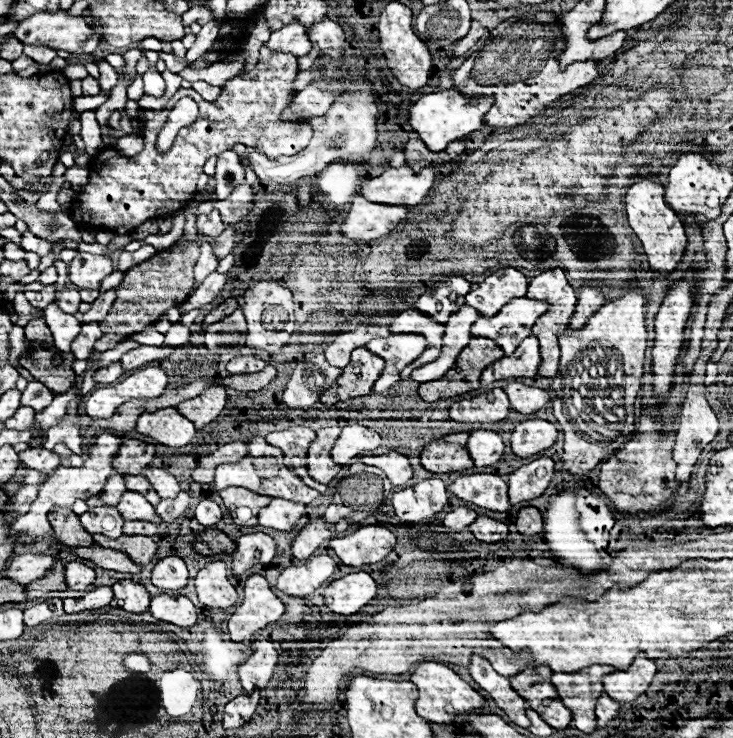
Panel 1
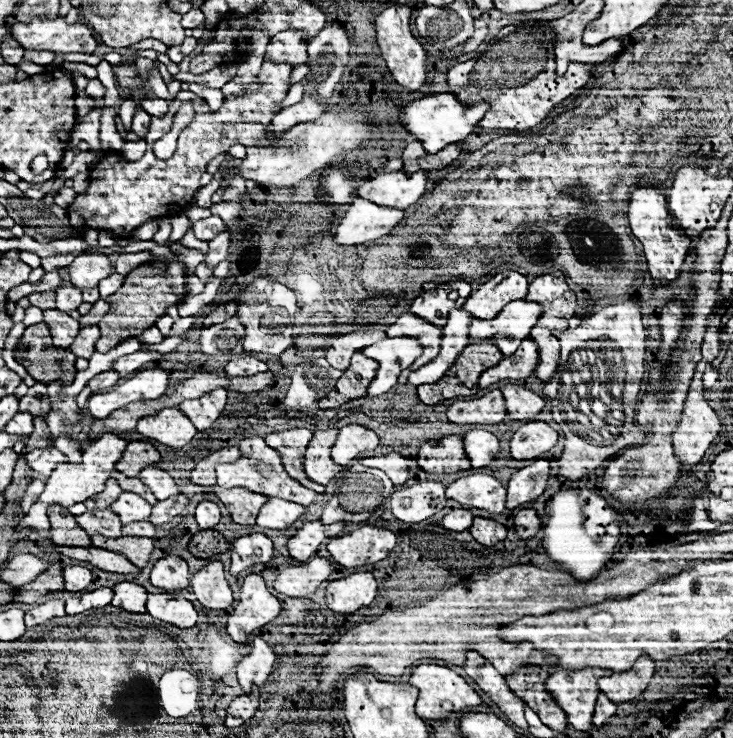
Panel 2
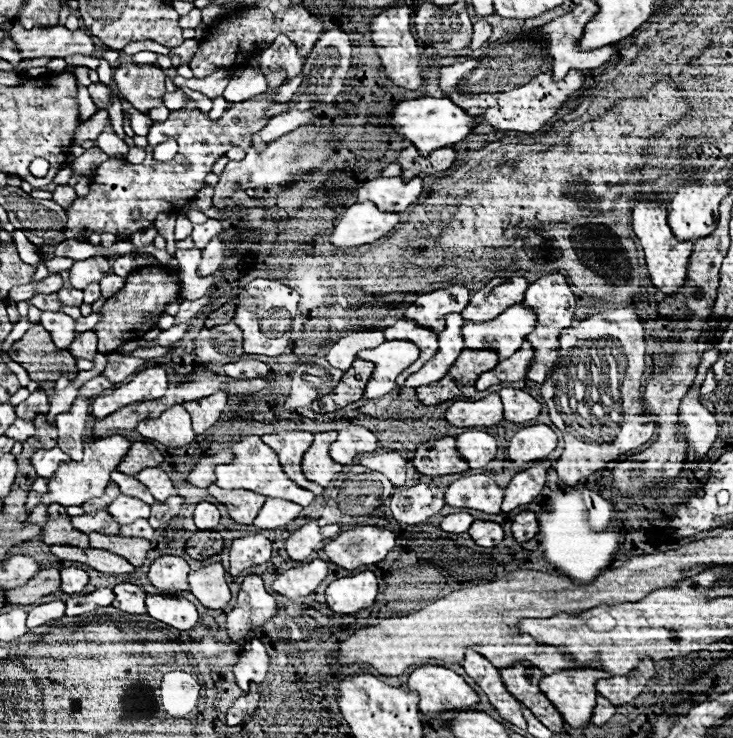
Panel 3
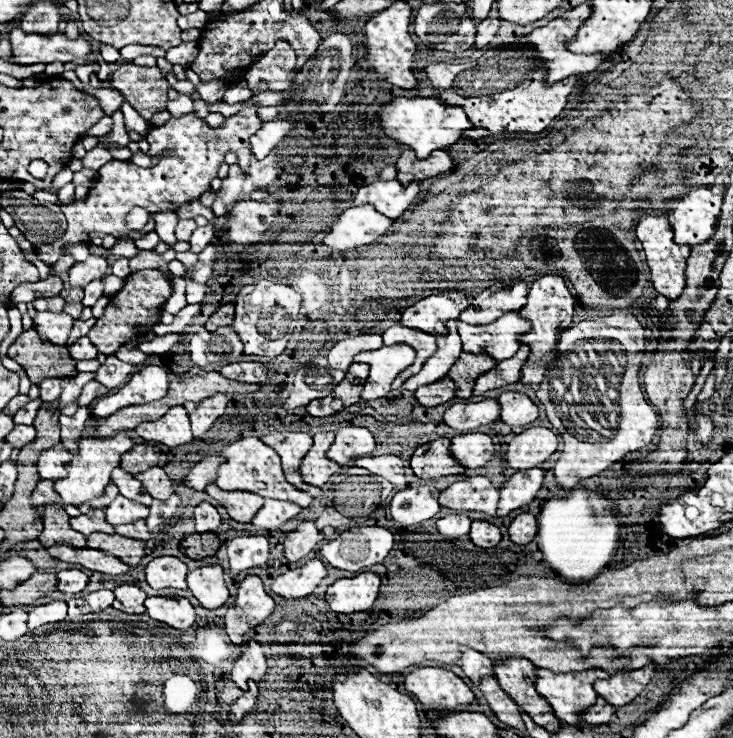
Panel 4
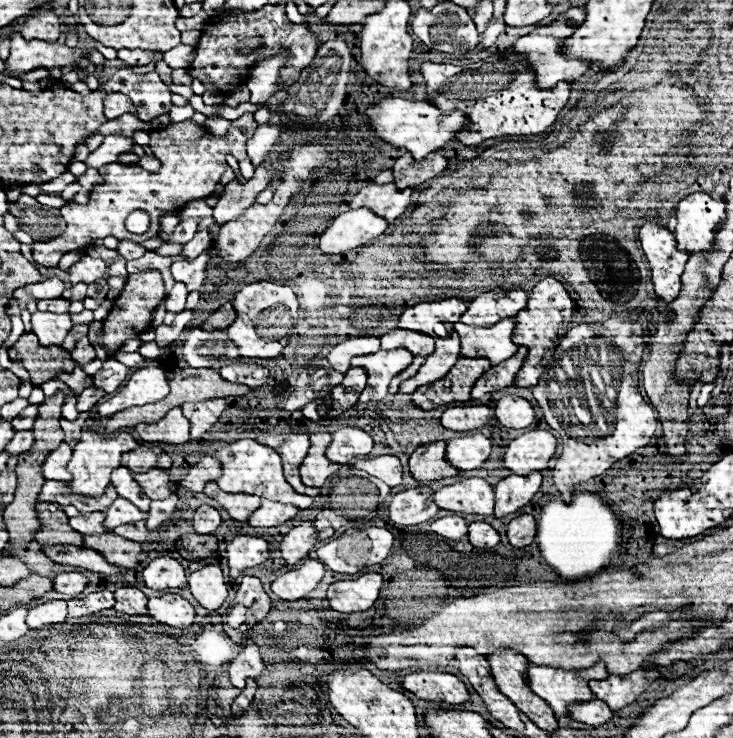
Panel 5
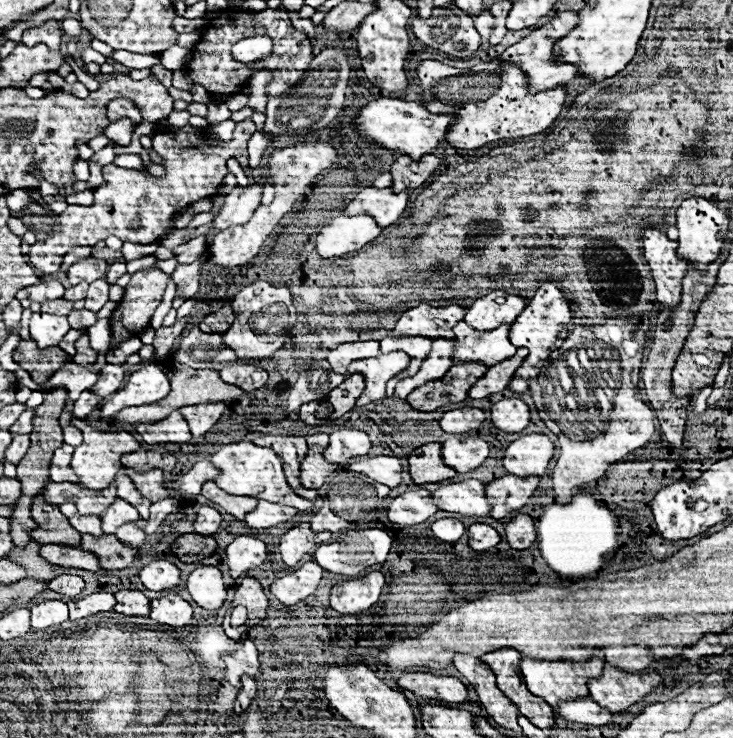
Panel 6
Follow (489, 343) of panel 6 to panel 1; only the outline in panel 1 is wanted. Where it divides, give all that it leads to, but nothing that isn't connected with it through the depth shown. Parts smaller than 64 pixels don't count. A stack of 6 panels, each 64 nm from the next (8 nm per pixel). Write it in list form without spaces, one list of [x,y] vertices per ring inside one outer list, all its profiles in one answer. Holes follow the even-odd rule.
[[[530,298],[510,300],[496,316],[478,316],[472,324],[472,336],[490,336],[506,356],[518,348],[518,344],[532,334],[534,322],[548,310],[546,302]]]

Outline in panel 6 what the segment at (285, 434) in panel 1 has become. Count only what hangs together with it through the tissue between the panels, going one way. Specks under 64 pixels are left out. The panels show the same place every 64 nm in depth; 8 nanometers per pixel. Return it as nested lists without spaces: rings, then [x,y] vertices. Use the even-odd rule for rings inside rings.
[[[260,436],[260,444],[266,448],[272,448],[280,456],[282,466],[284,466],[284,476],[286,476],[290,488],[298,496],[302,496],[306,500],[318,498],[316,490],[302,488],[302,484],[298,480],[298,464],[304,460],[306,450],[308,450],[304,436]]]

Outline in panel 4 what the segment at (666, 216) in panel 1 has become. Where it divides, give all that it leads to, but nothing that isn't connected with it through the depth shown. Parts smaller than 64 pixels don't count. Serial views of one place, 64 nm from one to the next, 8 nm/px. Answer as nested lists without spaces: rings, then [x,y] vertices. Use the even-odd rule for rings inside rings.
[[[644,214],[640,218],[640,224],[636,226],[636,234],[638,234],[638,240],[642,242],[644,252],[646,252],[654,288],[658,290],[658,294],[666,296],[668,300],[678,298],[684,288],[684,268],[686,268],[686,260],[690,256],[690,246],[680,246],[674,242],[674,234],[672,234],[672,228],[670,228],[666,216]]]

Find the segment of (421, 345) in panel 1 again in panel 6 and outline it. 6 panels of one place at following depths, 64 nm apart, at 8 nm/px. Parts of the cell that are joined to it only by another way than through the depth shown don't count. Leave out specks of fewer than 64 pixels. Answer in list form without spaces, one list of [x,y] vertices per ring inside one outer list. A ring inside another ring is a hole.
[[[404,352],[380,354],[370,360],[354,360],[346,374],[362,374],[366,382],[366,388],[356,400],[356,406],[364,406],[386,398],[386,382],[398,372],[402,372],[408,366],[408,362],[410,358]]]

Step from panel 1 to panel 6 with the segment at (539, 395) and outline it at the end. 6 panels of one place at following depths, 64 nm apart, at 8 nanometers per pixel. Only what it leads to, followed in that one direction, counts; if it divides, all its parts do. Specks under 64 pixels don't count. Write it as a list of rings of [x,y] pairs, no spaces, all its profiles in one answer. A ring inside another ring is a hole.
[[[504,398],[504,400],[496,402],[492,406],[490,414],[492,414],[494,428],[508,432],[508,434],[522,432],[530,424],[528,406],[522,400],[516,400],[516,398]]]

